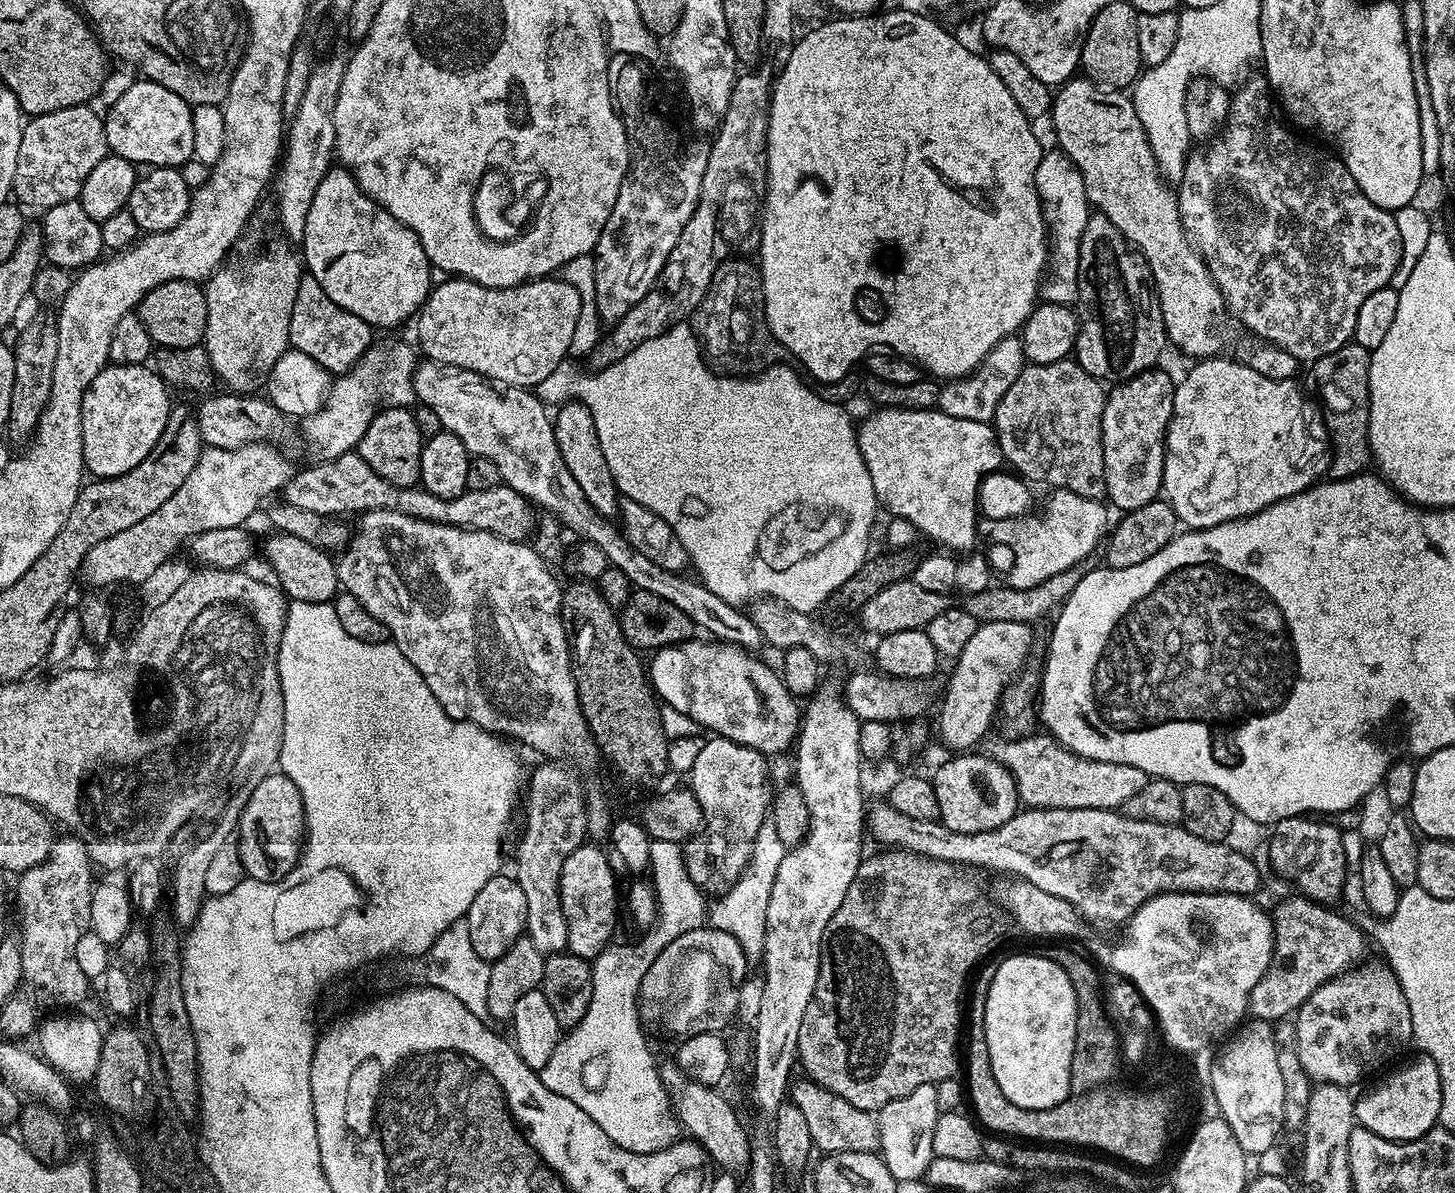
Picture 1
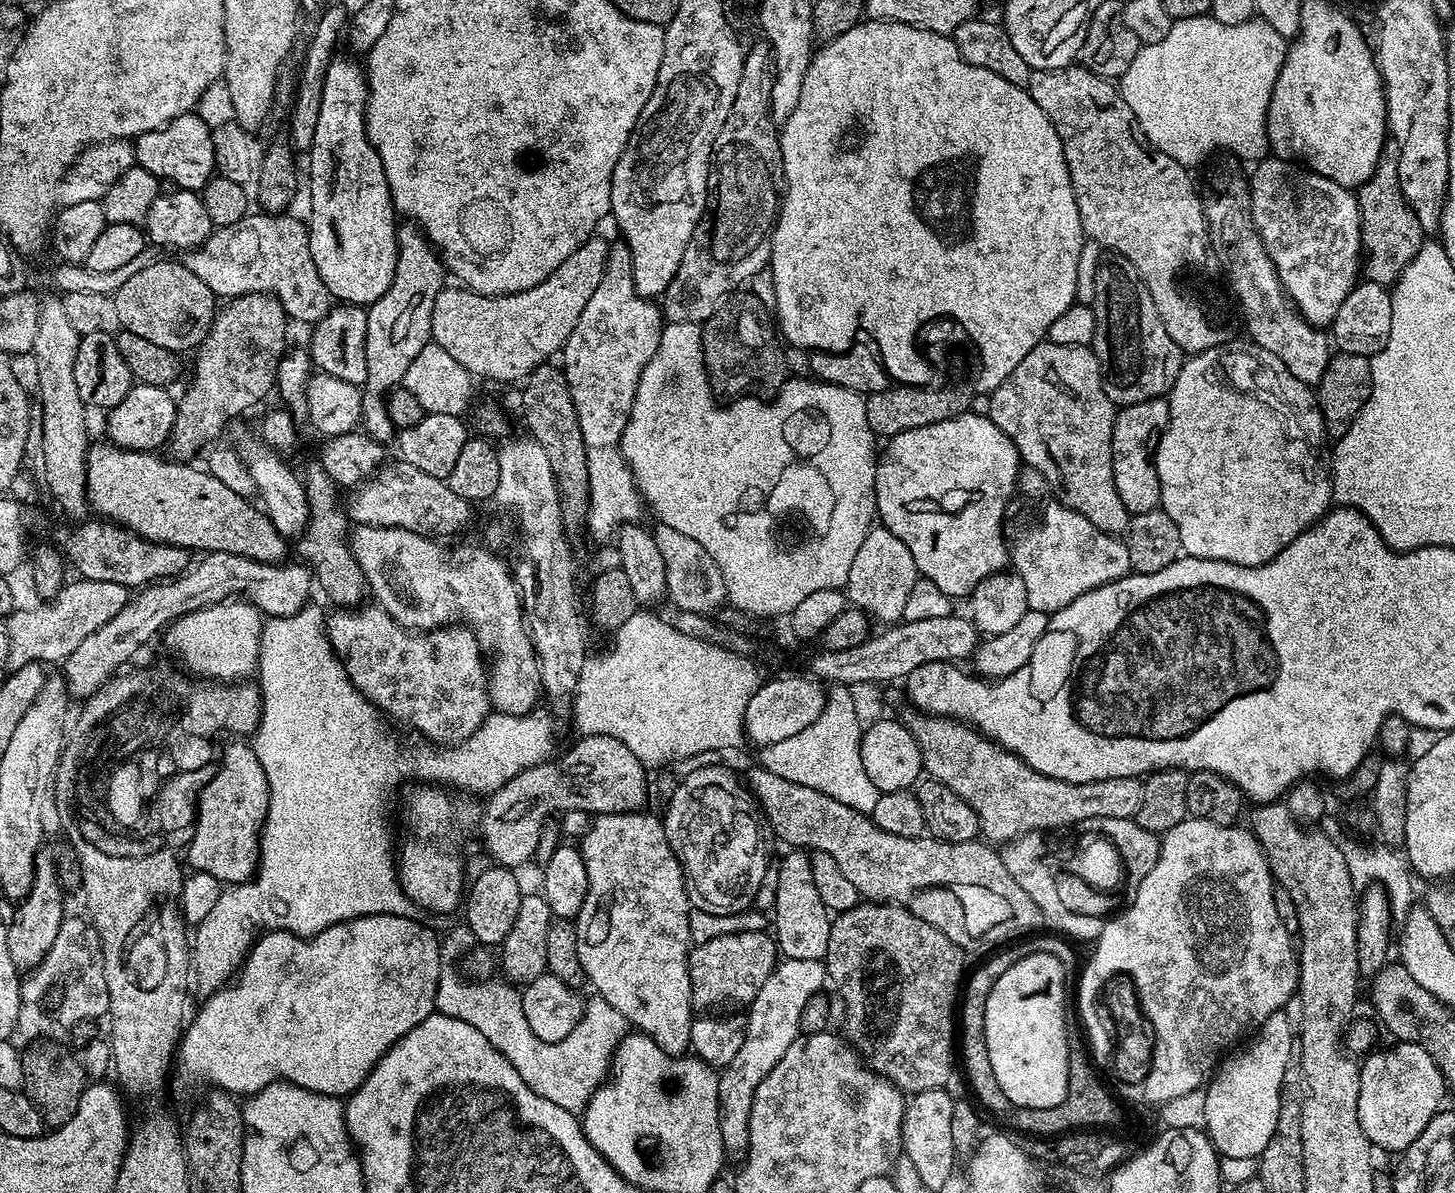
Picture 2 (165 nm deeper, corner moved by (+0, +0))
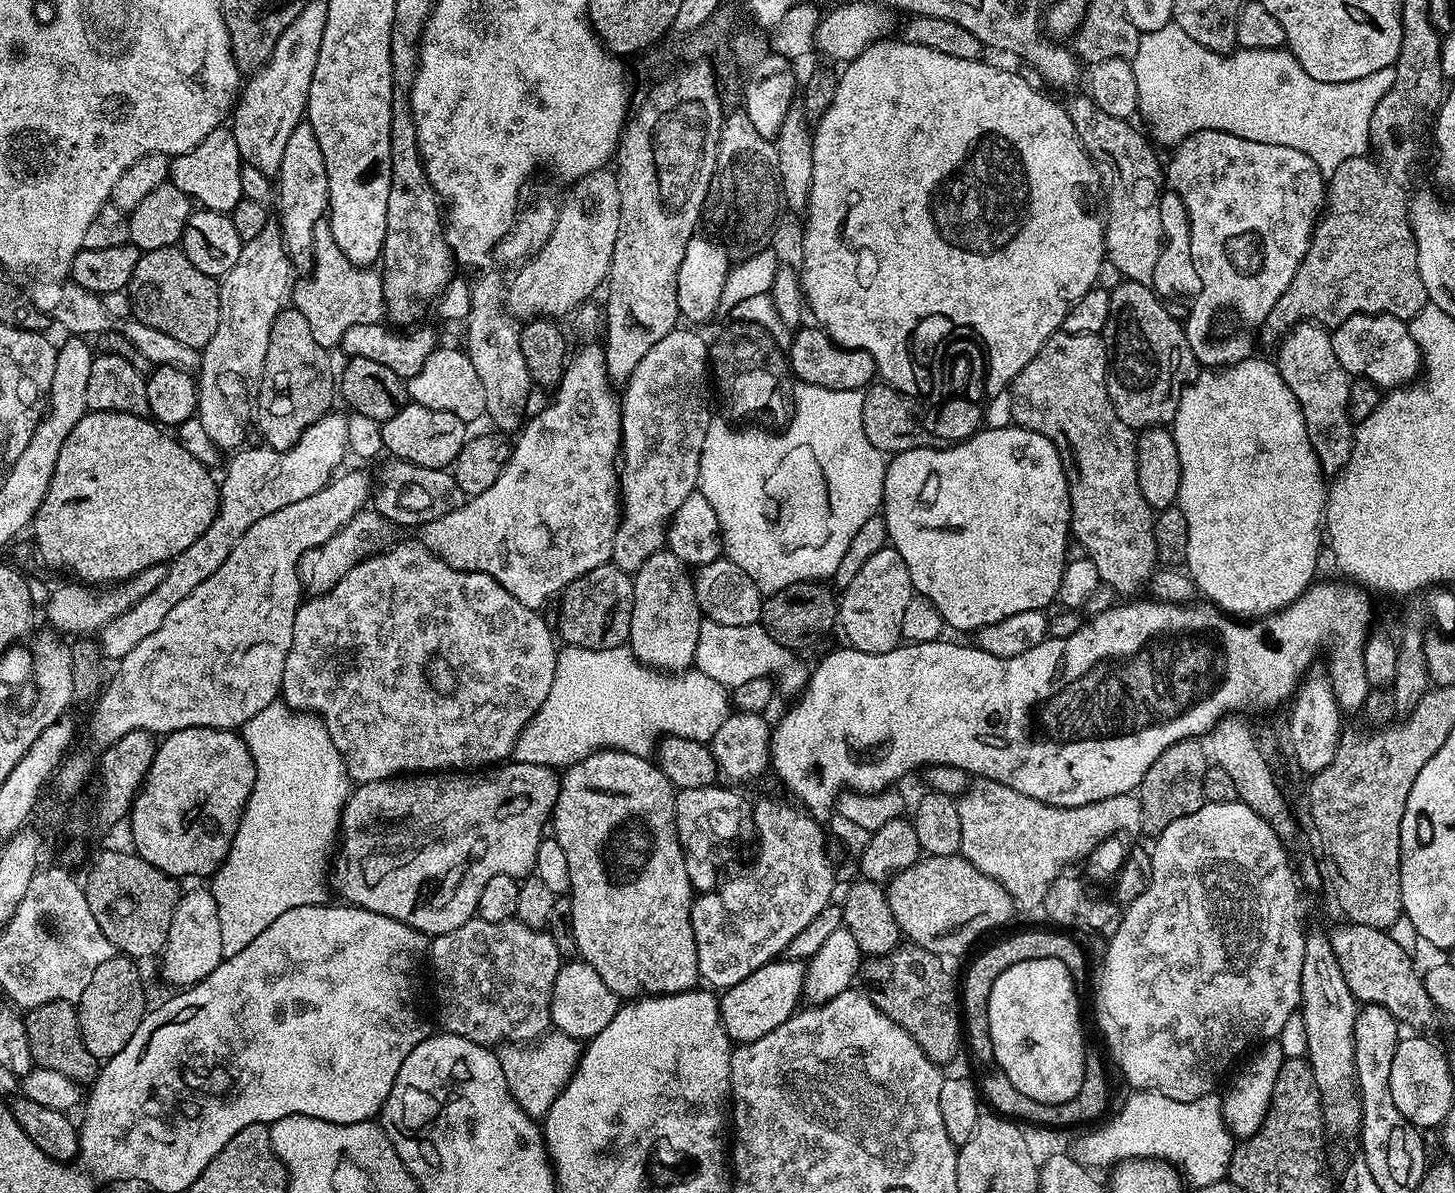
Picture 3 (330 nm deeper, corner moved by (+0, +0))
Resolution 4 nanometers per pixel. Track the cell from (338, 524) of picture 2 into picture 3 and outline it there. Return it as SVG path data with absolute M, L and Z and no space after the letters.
M285 306L281 308L280 313L274 318L274 326L270 330L270 342L266 346L266 366L264 367L264 377L260 383L260 394L256 397L254 405L254 424L260 427L260 432L264 435L263 443L270 448L277 448L279 452L286 450L290 446L294 446L298 442L298 438L302 438L302 434L310 426L314 426L314 422L318 422L329 412L333 411L335 401L338 396L338 380L334 375L334 368L332 372L332 360L330 357L329 349L318 346L317 340L314 338L314 330L310 330L310 322L306 322L306 318L302 318L302 314L297 308Z

